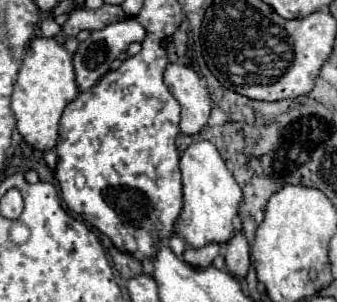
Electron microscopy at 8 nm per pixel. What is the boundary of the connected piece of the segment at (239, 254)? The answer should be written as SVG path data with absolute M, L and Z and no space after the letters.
M236 232L232 236L232 240L224 246L224 258L226 258L228 272L234 278L244 280L246 272L250 268L250 258L248 258L248 244L246 244L246 238L242 236L242 232Z

